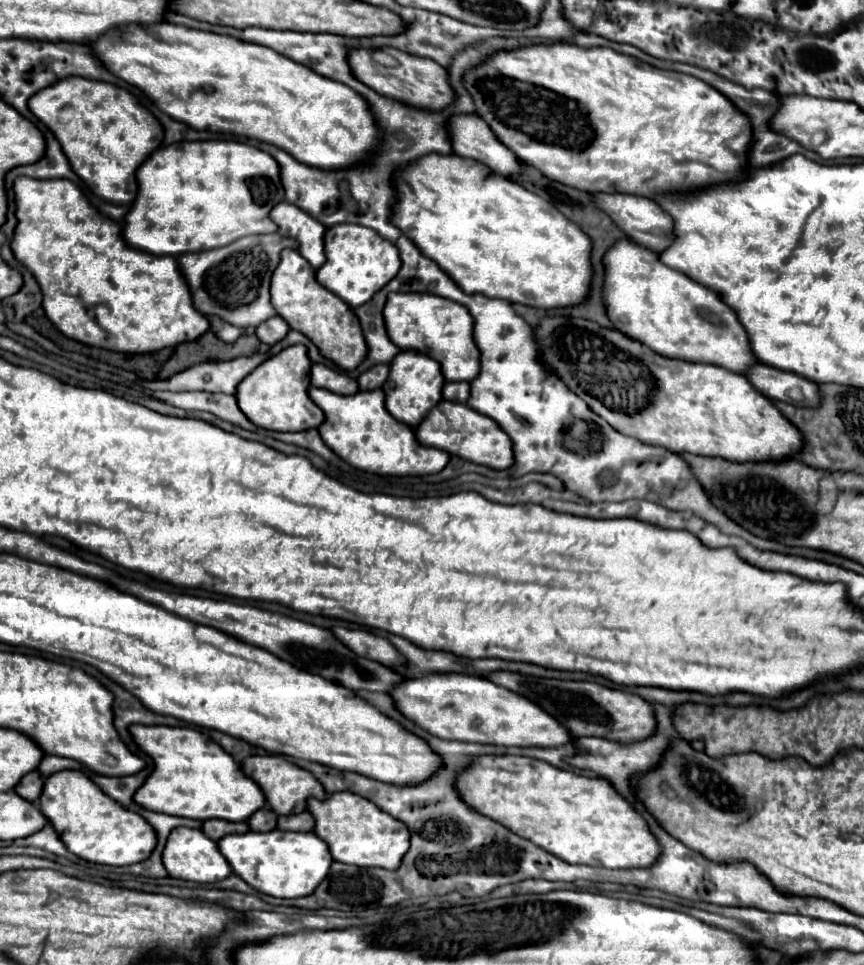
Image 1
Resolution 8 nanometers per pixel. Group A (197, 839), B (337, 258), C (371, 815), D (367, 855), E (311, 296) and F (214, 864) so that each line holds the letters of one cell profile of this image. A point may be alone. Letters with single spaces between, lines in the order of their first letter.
A F
B
C D
E

